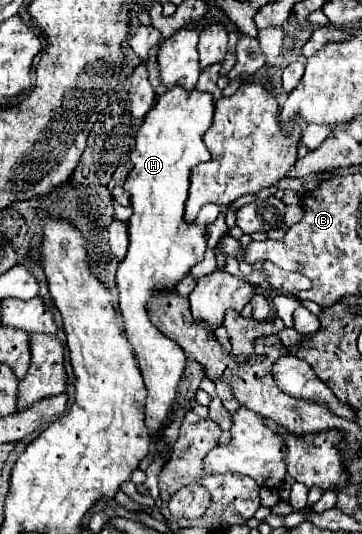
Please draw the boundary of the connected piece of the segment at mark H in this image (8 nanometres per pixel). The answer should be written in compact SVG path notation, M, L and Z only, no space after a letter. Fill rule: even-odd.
M175 87L167 91L155 107L145 115L143 125L137 131L135 149L131 151L133 169L127 175L125 191L131 193L133 215L129 219L129 251L119 265L119 307L125 319L125 335L141 365L147 401L145 401L145 425L149 431L159 431L171 411L177 397L177 385L185 369L183 349L167 339L155 325L151 325L145 303L161 293L175 289L177 281L203 259L207 249L205 227L195 227L185 221L185 201L189 189L189 173L201 163L209 161L209 151L203 143L203 133L211 127L213 97L193 89L191 93Z

